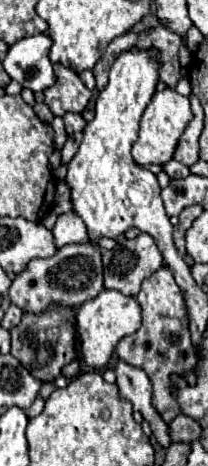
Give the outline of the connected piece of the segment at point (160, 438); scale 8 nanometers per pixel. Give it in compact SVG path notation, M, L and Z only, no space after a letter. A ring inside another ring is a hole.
M120 360L116 366L116 386L118 386L120 398L132 402L134 410L138 410L144 416L144 420L150 422L156 442L164 450L168 450L170 448L168 426L162 420L162 416L156 412L156 408L152 406L152 384L146 372L142 368L130 366L124 360Z

